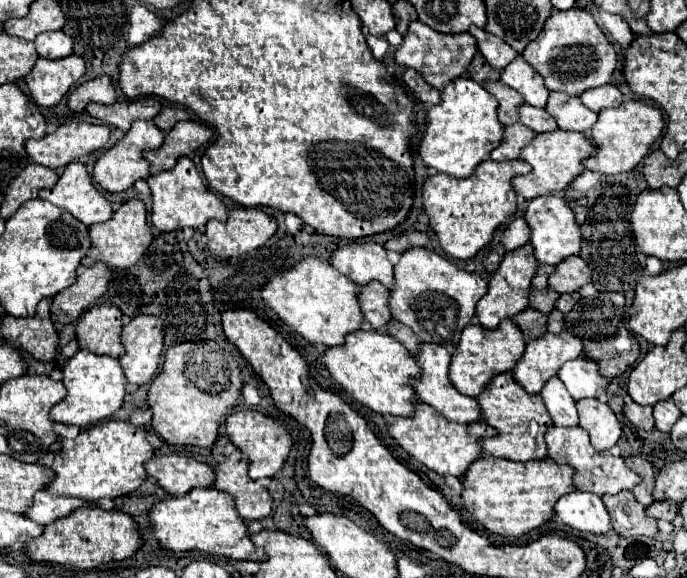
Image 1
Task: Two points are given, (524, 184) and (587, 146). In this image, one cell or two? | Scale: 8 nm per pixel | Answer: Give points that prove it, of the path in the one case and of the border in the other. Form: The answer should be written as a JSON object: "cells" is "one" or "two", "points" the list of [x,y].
{"cells":"one","points":[[551,168]]}

